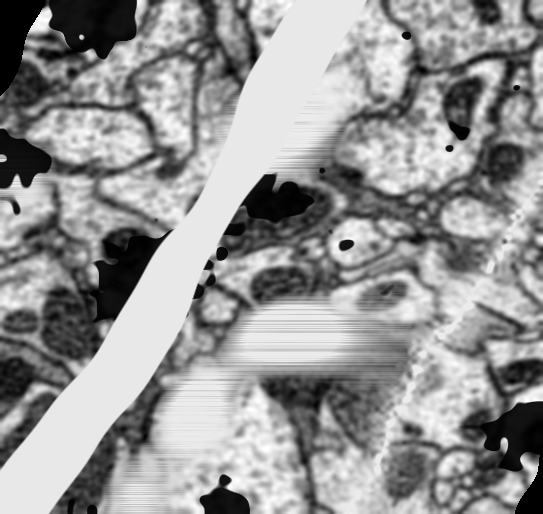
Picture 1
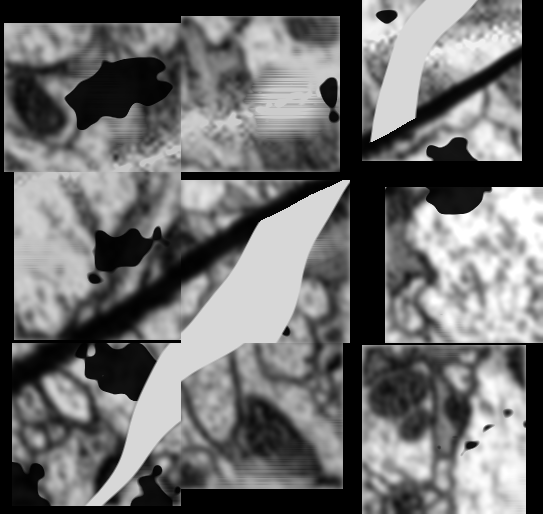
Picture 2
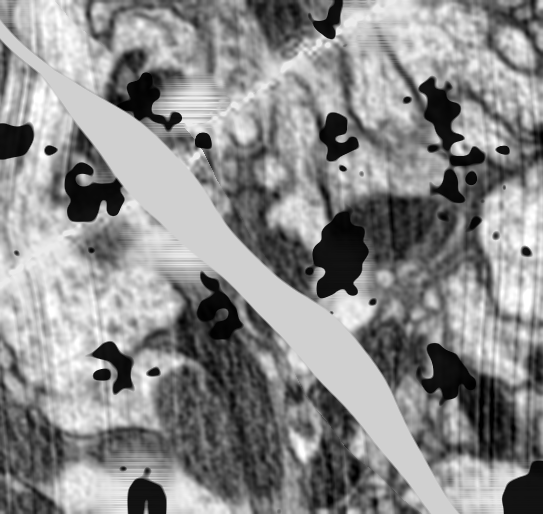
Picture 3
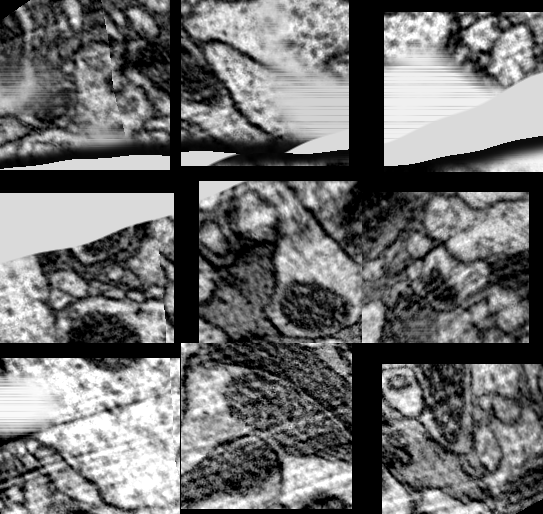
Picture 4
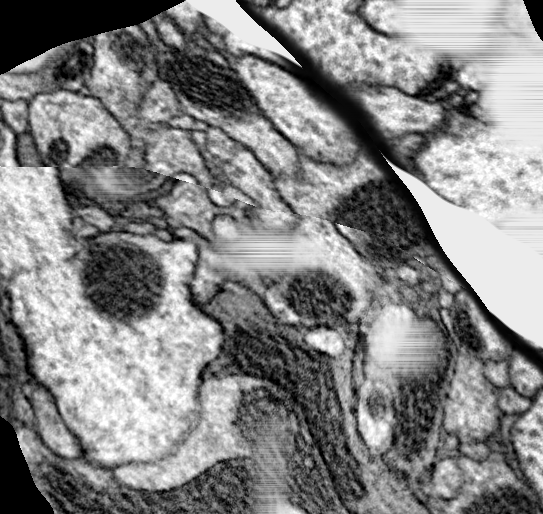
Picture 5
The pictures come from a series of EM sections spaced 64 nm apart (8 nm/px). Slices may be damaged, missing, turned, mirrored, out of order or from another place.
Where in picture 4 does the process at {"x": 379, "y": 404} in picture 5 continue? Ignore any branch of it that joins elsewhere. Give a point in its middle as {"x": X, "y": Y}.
{"x": 399, "y": 385}

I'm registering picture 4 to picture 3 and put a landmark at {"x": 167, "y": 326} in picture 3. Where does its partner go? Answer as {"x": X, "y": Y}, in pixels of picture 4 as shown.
{"x": 193, "y": 347}

